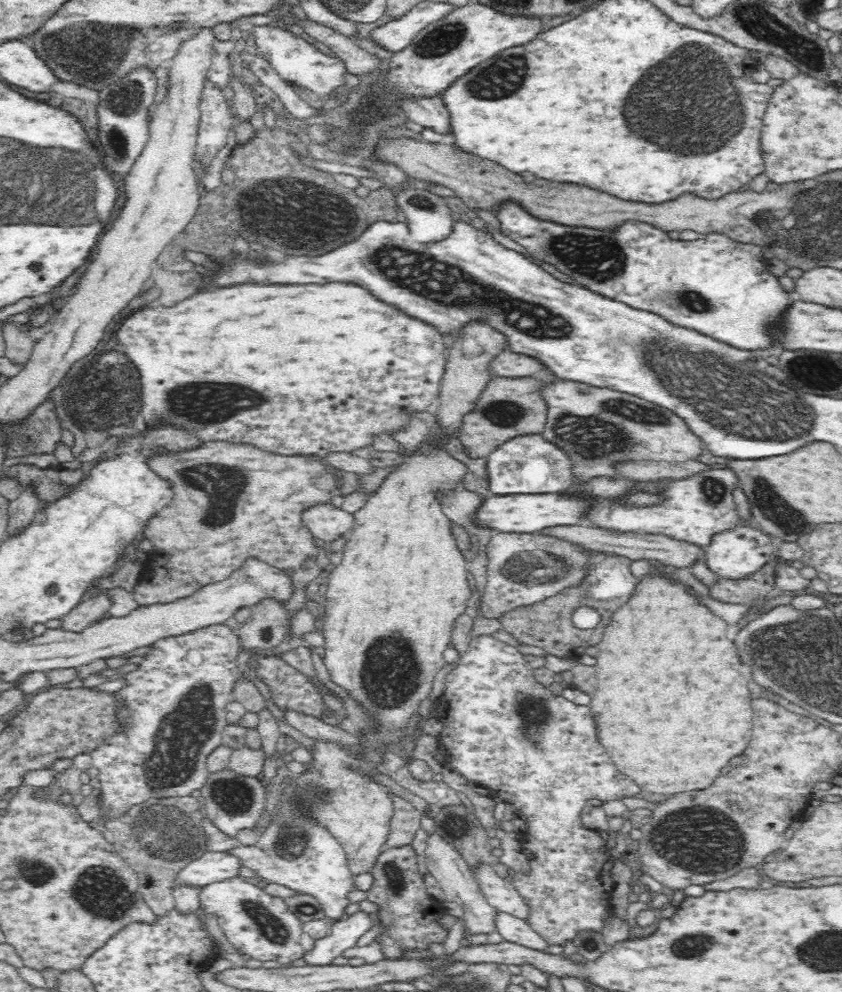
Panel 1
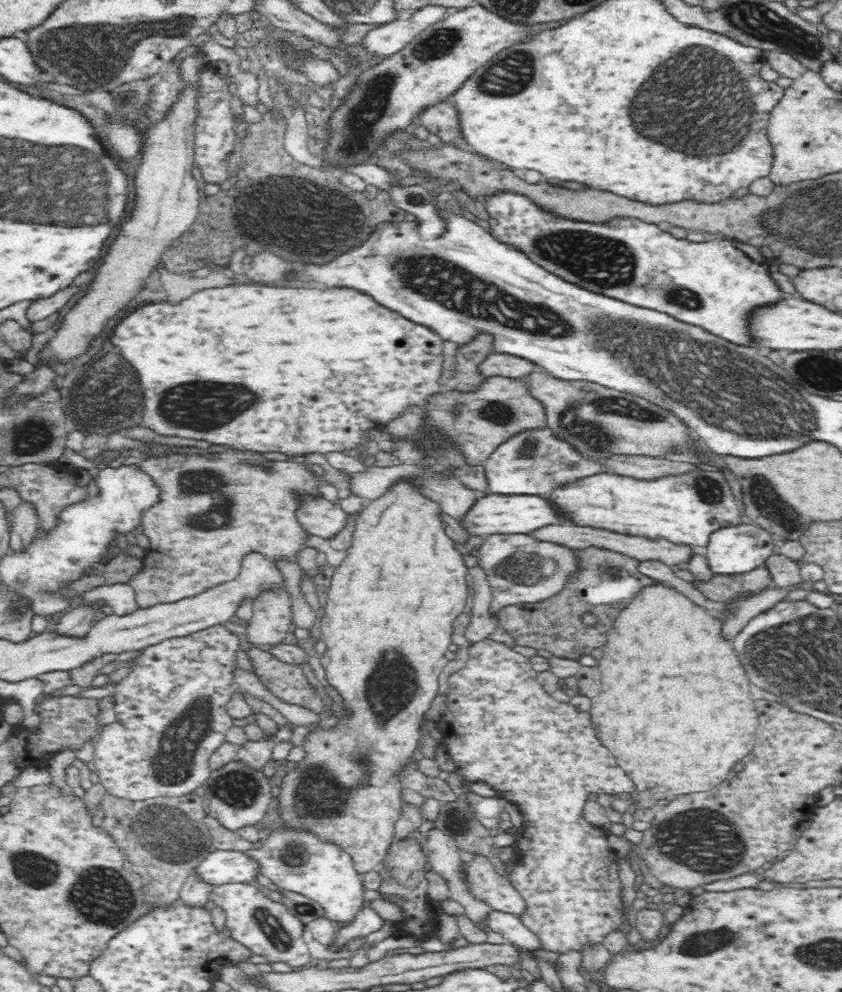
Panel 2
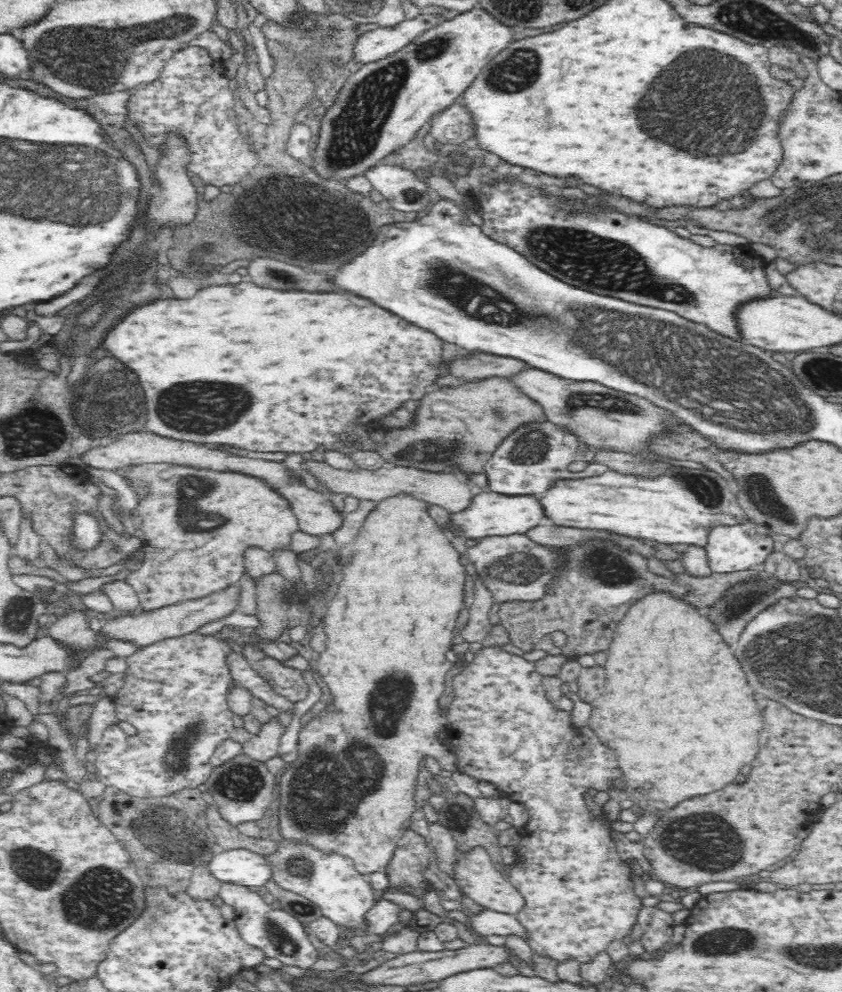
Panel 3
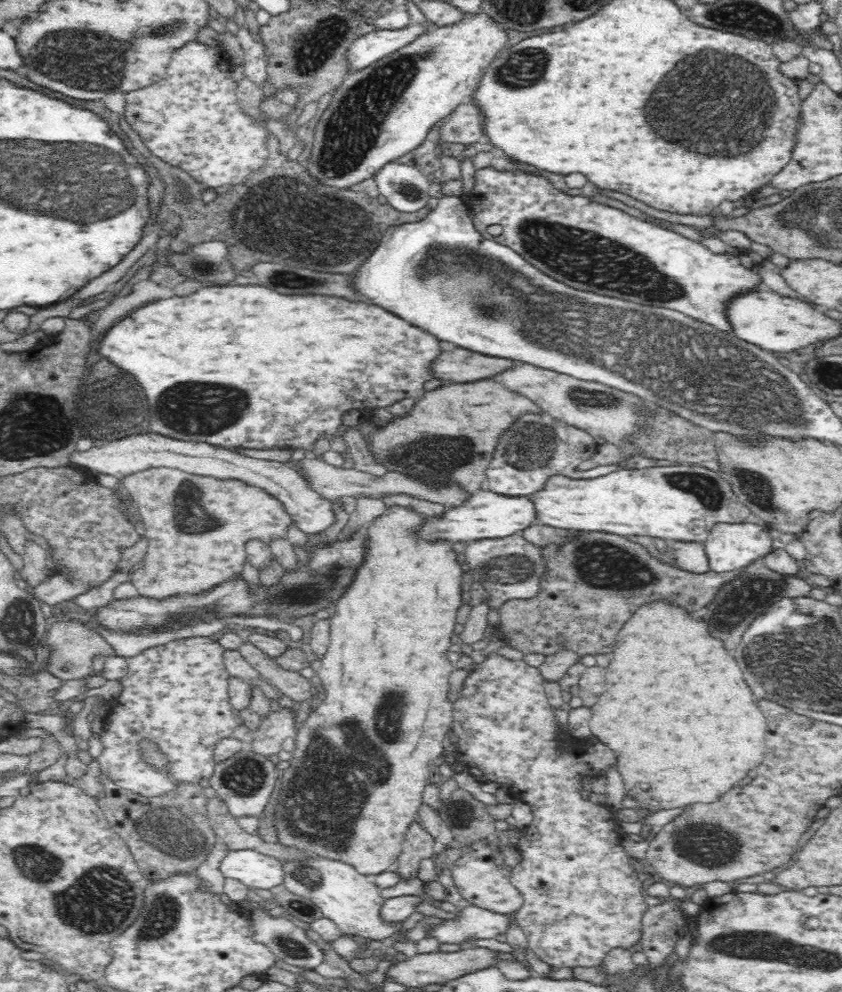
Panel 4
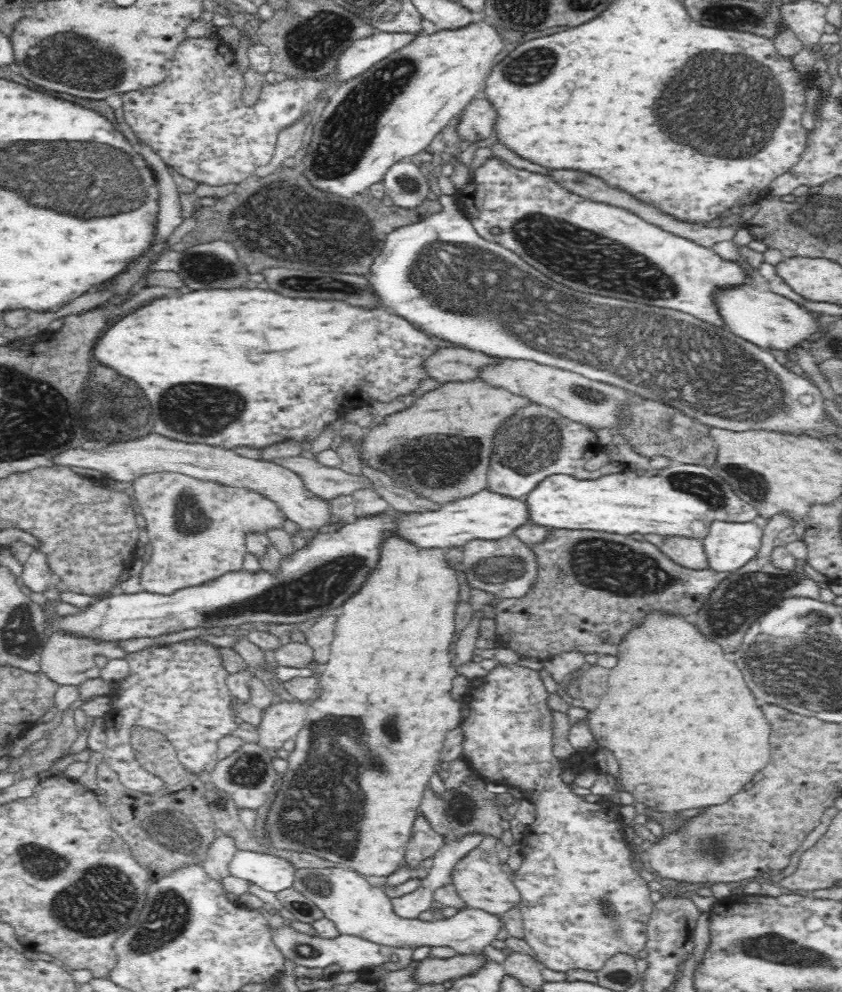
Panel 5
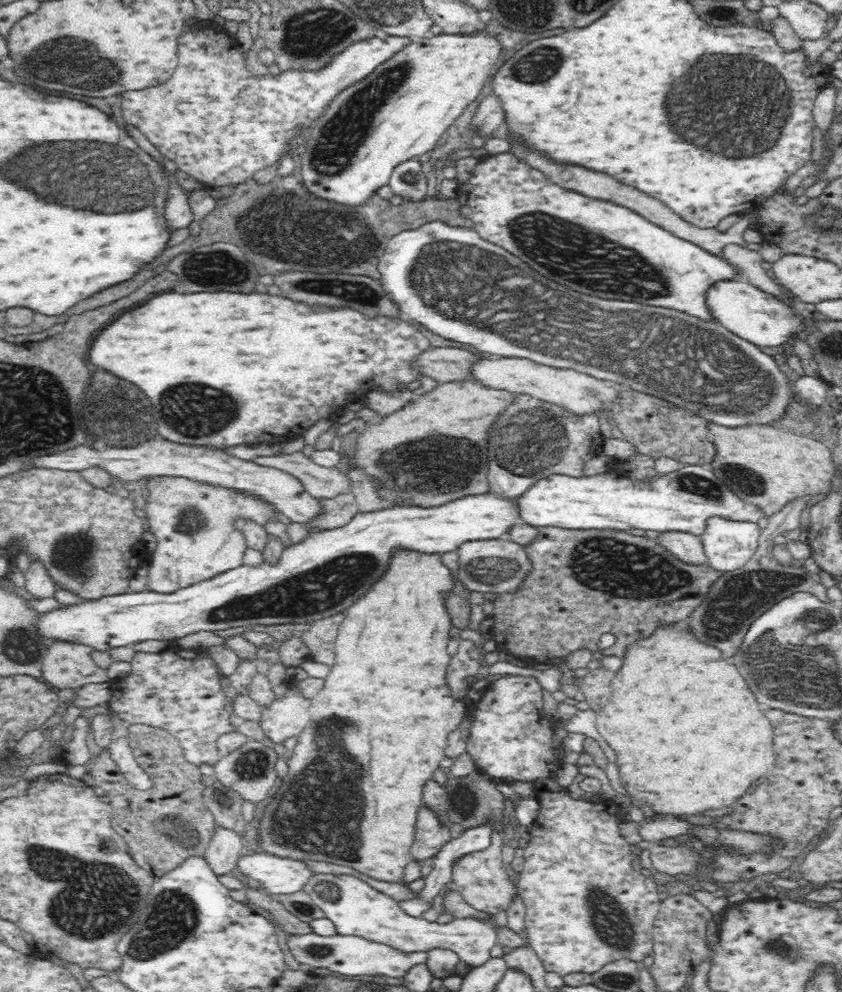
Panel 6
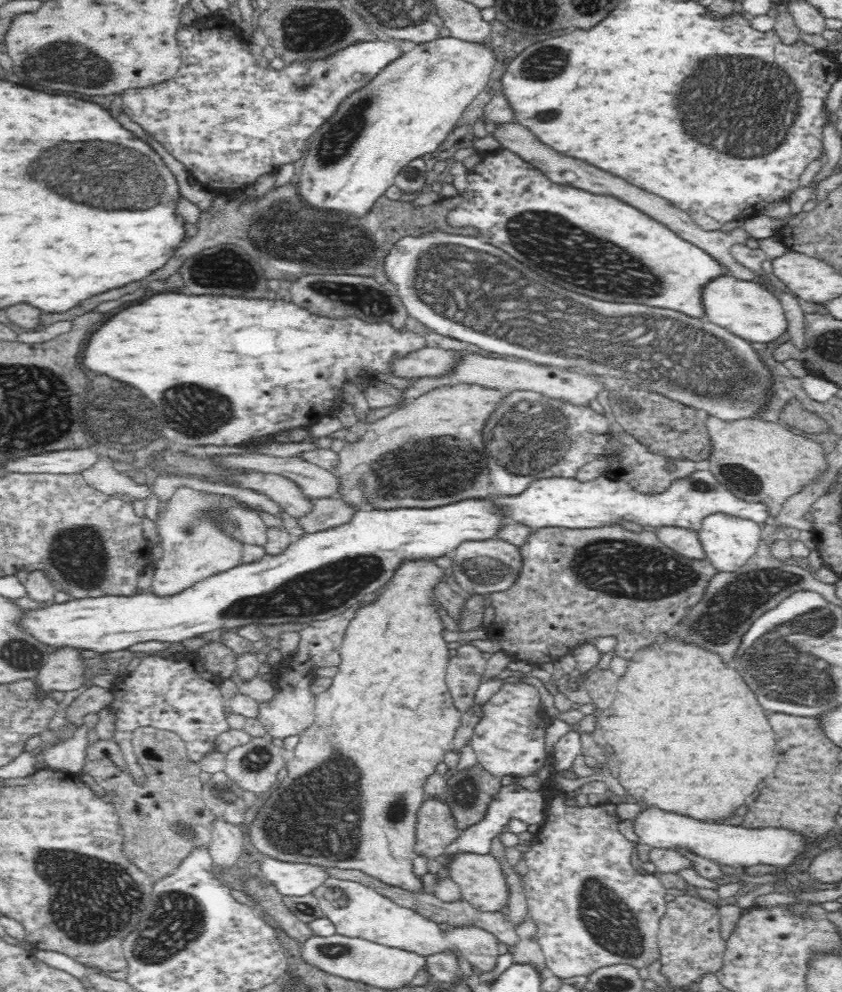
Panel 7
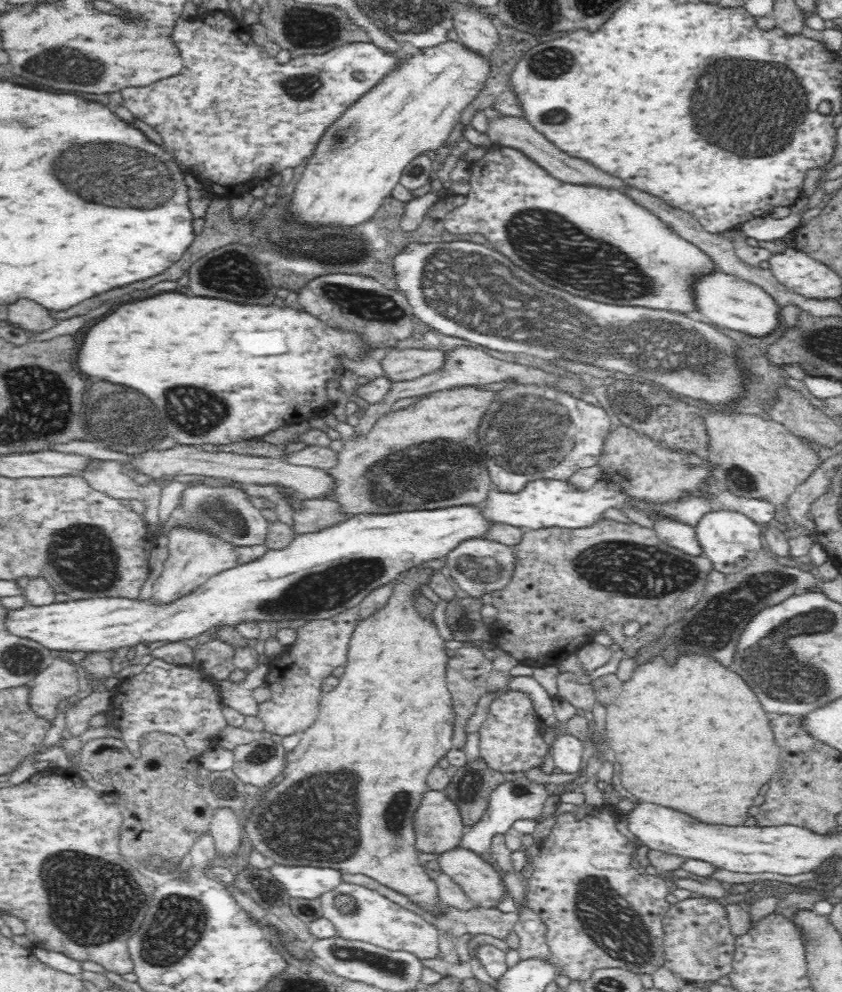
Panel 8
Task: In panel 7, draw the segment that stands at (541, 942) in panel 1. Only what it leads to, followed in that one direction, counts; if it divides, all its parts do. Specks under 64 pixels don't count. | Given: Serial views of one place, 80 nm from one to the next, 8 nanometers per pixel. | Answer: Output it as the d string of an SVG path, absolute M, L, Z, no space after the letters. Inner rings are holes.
M326 877L311 893L316 897L325 917L334 923L335 931L342 936L366 939L381 945L399 948L422 956L436 952L456 950L479 971L494 968L498 937L478 925L454 925L440 930L438 924L419 912L400 906L397 902L378 894L372 887L351 880Z

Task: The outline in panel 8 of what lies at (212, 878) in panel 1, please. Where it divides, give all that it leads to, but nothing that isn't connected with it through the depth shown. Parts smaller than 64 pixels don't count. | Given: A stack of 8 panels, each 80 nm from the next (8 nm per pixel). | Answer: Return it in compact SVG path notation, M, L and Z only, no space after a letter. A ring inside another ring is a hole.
M270 862L268 872L292 897L316 898L320 893L335 887L340 880L340 871L315 866L288 866Z

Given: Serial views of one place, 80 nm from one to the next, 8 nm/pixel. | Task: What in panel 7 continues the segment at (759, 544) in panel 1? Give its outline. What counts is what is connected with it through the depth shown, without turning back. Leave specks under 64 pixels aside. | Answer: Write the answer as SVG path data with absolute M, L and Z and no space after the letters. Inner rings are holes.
M719 513L712 514L704 520L698 536L711 565L718 572L734 572L740 570L742 565L757 552L762 534L756 522Z

